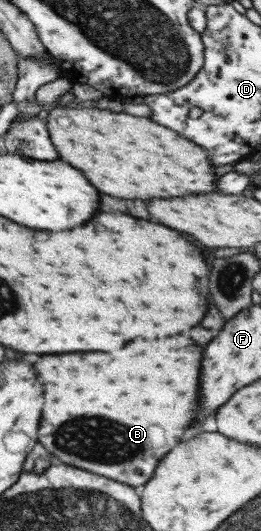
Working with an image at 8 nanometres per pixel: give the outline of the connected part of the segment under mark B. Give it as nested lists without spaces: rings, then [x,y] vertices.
[[[180,334],[172,336],[172,338],[158,338],[154,342],[134,340],[134,342],[128,342],[124,348],[120,348],[116,354],[86,352],[86,354],[48,354],[48,356],[40,356],[34,362],[34,372],[38,374],[38,382],[44,388],[44,408],[42,408],[42,422],[40,422],[40,428],[38,428],[38,442],[52,454],[55,462],[75,466],[140,489],[152,477],[152,473],[155,473],[154,466],[156,466],[158,452],[160,452],[160,456],[170,452],[180,442],[182,434],[192,424],[196,394],[198,394],[198,380],[200,380],[200,360],[202,360],[202,348],[194,346],[190,338],[180,336]]]

